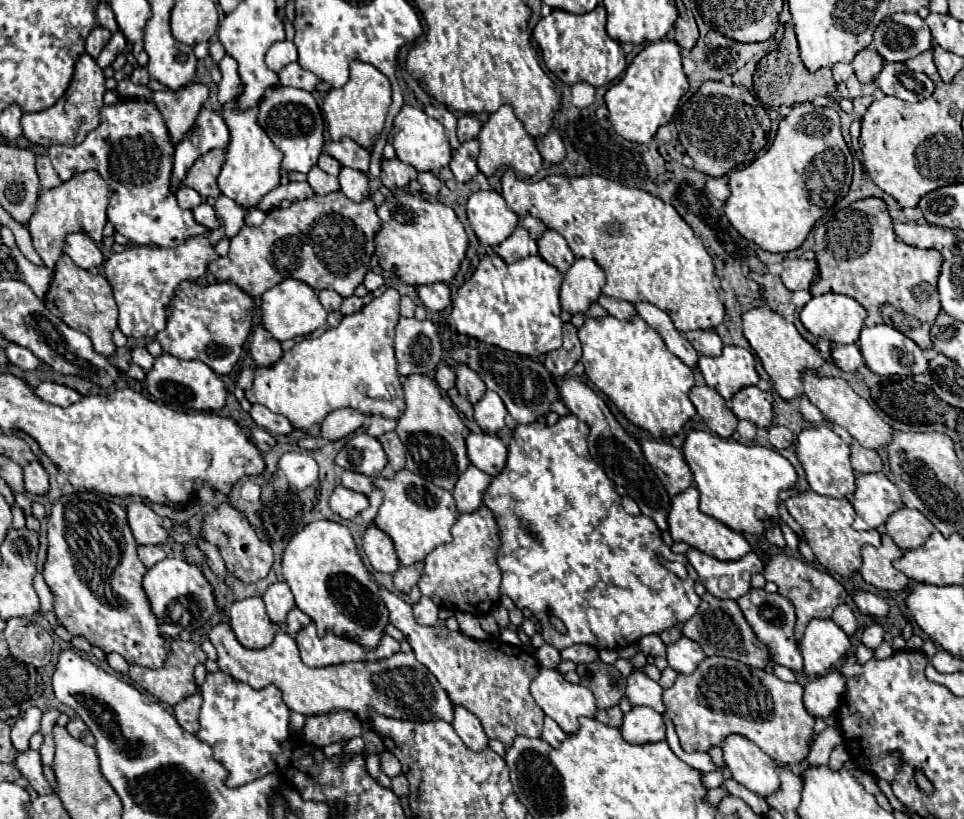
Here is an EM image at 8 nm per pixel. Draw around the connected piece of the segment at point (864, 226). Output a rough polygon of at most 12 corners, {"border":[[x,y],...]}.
{"border":[[882,199],[814,233],[812,295],[840,293],[932,347],[942,255],[902,243]]}

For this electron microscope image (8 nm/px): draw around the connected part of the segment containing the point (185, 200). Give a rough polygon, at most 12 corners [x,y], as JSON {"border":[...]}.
{"border":[[186,185],[178,189],[176,199],[184,209],[194,209],[202,203],[194,189]]}

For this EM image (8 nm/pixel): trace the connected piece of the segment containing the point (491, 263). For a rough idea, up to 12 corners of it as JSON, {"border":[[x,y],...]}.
{"border":[[484,257],[448,323],[512,353],[562,345],[564,275]]}

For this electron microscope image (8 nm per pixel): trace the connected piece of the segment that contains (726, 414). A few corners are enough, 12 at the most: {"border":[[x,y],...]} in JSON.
{"border":[[708,385],[692,387],[690,401],[720,437],[736,431],[738,417]]}

